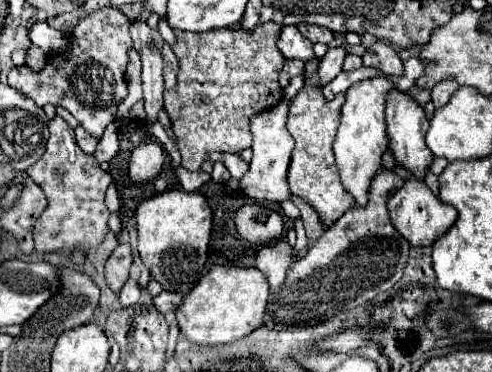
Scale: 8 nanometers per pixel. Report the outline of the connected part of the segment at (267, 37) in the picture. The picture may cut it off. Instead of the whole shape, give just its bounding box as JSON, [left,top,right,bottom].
[165,21,285,171]

